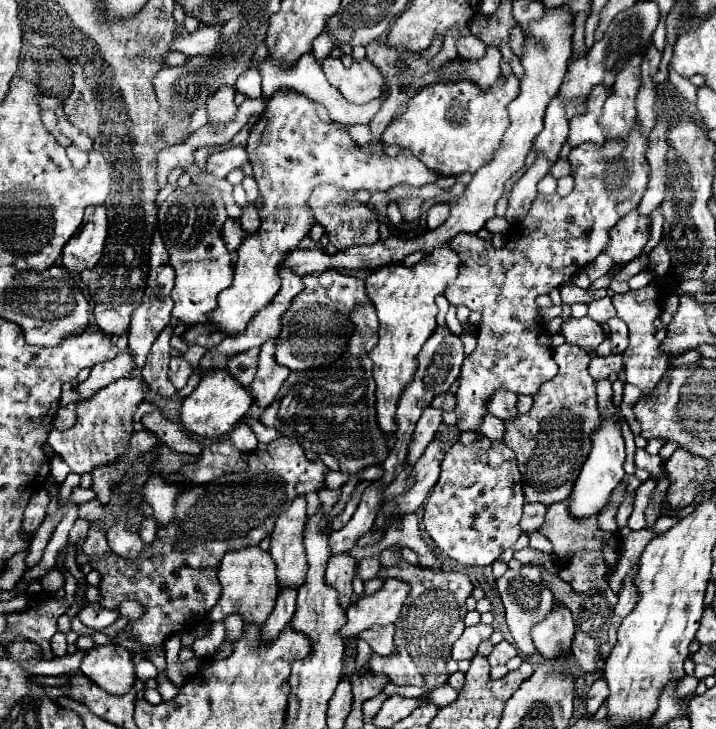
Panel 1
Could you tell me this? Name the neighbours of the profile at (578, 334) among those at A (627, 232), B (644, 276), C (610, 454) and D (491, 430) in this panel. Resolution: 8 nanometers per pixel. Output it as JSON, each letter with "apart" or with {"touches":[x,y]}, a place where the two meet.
{"A":"apart","B":"apart","C":"apart","D":"apart"}

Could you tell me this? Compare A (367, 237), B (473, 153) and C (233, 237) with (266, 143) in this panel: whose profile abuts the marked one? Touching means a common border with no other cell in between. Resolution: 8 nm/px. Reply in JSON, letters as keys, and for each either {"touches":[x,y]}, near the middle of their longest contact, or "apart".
{"A":{"touches":[316,186]},"B":{"touches":[421,160]},"C":{"touches":[240,242]}}

